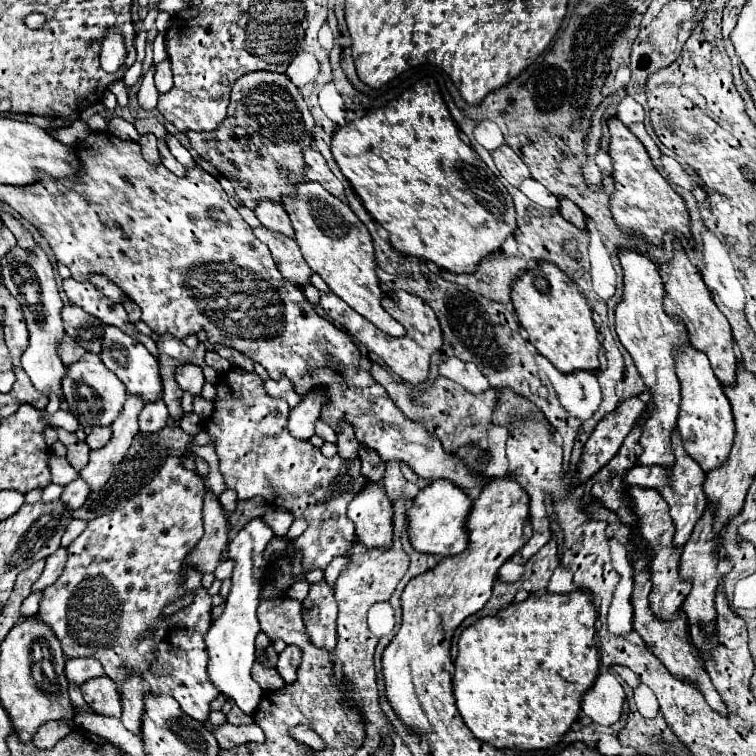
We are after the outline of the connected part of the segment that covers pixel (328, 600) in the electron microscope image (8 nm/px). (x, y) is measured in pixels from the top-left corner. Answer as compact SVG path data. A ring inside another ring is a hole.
M324 579L320 583L310 585L310 591L302 601L302 617L308 629L310 641L316 647L334 651L338 603L334 599L334 587L330 587Z

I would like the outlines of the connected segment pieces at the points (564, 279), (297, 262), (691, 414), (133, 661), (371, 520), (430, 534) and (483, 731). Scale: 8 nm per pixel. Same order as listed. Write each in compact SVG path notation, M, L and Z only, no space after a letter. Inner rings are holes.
M542 263L534 271L524 273L514 281L512 303L520 325L528 331L528 341L546 357L560 373L598 371L600 347L598 329L592 321L592 309L578 285L552 263Z
M256 227L254 235L268 245L268 249L272 251L272 257L276 261L276 267L280 269L280 273L284 275L286 281L304 285L310 281L310 273L312 269L308 267L308 263L304 261L300 247L294 239L284 237L278 231L266 229L266 227Z
M690 343L678 347L672 351L676 361L676 375L680 377L682 385L682 403L680 403L680 415L678 415L678 429L684 441L684 447L688 455L704 469L716 469L716 465L722 465L726 461L732 439L734 439L734 419L732 409L728 405L728 399L722 391L720 381L716 379L708 357L694 349Z
M168 457L158 475L142 489L140 495L132 497L132 501L128 501L122 509L114 509L112 513L88 523L84 533L68 547L64 573L42 593L40 599L40 619L52 629L56 639L60 639L62 651L68 659L96 657L104 665L106 675L118 685L124 683L128 669L136 669L136 673L150 683L150 693L172 695L184 713L200 723L208 721L210 701L220 695L206 671L208 649L204 645L204 633L212 623L210 595L200 585L202 573L192 567L184 567L186 555L204 535L202 505L204 481L194 471L188 471L180 457ZM188 591L196 591L194 603L180 609L176 615L162 619L162 609L184 597ZM150 629L154 635L140 641L138 635Z
M368 481L352 499L348 517L356 525L356 537L364 547L392 545L392 503L380 481Z
M432 481L412 501L412 507L406 509L408 517L408 537L416 551L430 555L458 555L468 547L466 535L466 517L470 513L470 497L450 481Z
M572 591L564 595L540 593L514 603L492 617L484 617L462 631L454 675L454 697L468 729L496 749L550 749L562 741L580 713L582 695L594 685L600 669L596 649L596 609L592 595Z

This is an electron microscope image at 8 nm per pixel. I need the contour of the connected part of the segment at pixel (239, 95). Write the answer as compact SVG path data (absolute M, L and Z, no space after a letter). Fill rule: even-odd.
M256 71L240 77L240 81L234 83L226 119L212 133L188 133L188 139L192 143L192 149L200 157L208 159L220 171L220 175L232 181L240 203L248 209L254 209L260 197L272 197L272 201L282 203L282 195L292 195L294 185L304 181L302 151L312 145L312 129L314 121L306 107L306 101L298 93L298 87L286 75ZM278 167L286 167L290 171L290 177L284 177Z

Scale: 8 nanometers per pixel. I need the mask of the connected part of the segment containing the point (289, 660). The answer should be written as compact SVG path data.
M288 645L280 653L276 669L278 669L278 673L280 673L280 677L284 679L286 685L290 685L290 683L296 681L296 669L300 665L300 659L302 659L302 653L300 653L300 649L296 649L296 645Z

